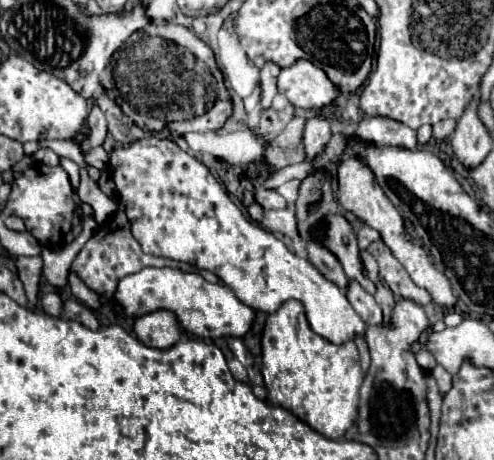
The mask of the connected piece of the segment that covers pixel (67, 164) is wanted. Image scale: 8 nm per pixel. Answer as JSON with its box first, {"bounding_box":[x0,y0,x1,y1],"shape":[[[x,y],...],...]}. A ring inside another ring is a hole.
{"bounding_box":[61,158,79,190],"shape":[[[61,158],[61,166],[63,166],[63,170],[67,172],[67,176],[69,176],[69,180],[71,180],[71,186],[77,190],[77,188],[79,188],[79,166],[77,166],[75,162],[67,160],[67,158]]]}

